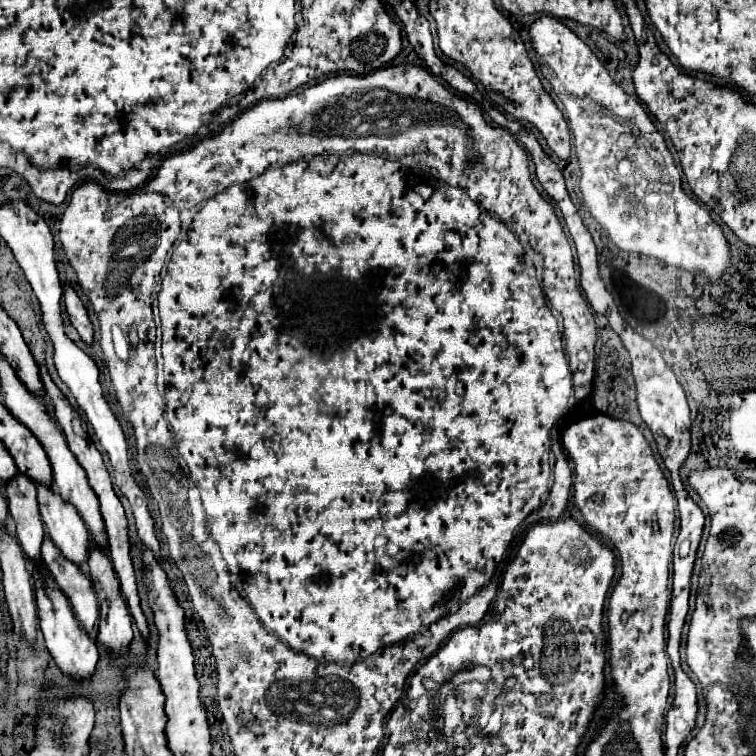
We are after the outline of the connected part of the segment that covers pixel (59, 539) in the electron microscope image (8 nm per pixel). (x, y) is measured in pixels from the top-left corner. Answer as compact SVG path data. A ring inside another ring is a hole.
M37 484L37 498L43 524L55 546L65 554L65 558L85 568L89 554L89 532L77 508L65 502L53 486Z

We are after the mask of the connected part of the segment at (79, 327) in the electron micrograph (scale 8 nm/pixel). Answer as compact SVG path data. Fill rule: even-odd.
M65 286L65 298L63 300L65 300L65 308L67 308L67 314L69 314L69 320L75 326L75 330L79 332L81 340L85 344L93 344L91 320L87 316L87 310L85 310L81 298L75 294L75 290L71 286Z

